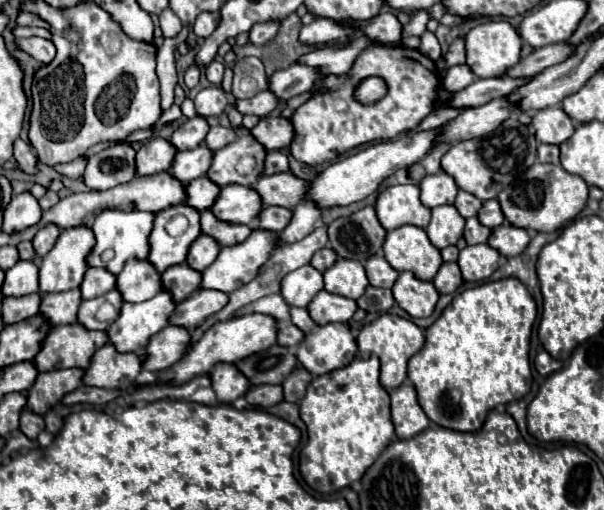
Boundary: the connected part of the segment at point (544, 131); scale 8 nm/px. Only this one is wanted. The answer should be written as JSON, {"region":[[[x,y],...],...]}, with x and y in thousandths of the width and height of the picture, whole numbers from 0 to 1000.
{"region":[[[904,210],[884,218],[881,249],[894,280],[914,280],[914,284],[934,280],[950,261],[950,245],[944,229],[937,229],[937,222],[927,210]]]}

